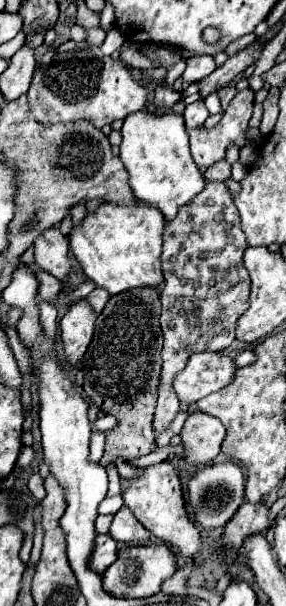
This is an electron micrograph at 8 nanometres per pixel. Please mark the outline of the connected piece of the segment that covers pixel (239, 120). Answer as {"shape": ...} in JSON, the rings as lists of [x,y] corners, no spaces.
{"shape":[[[251,89],[239,91],[215,127],[201,125],[189,131],[191,155],[201,169],[207,169],[223,159],[229,143],[237,143],[239,147],[245,145],[245,131],[253,113],[253,99],[255,93]]]}

